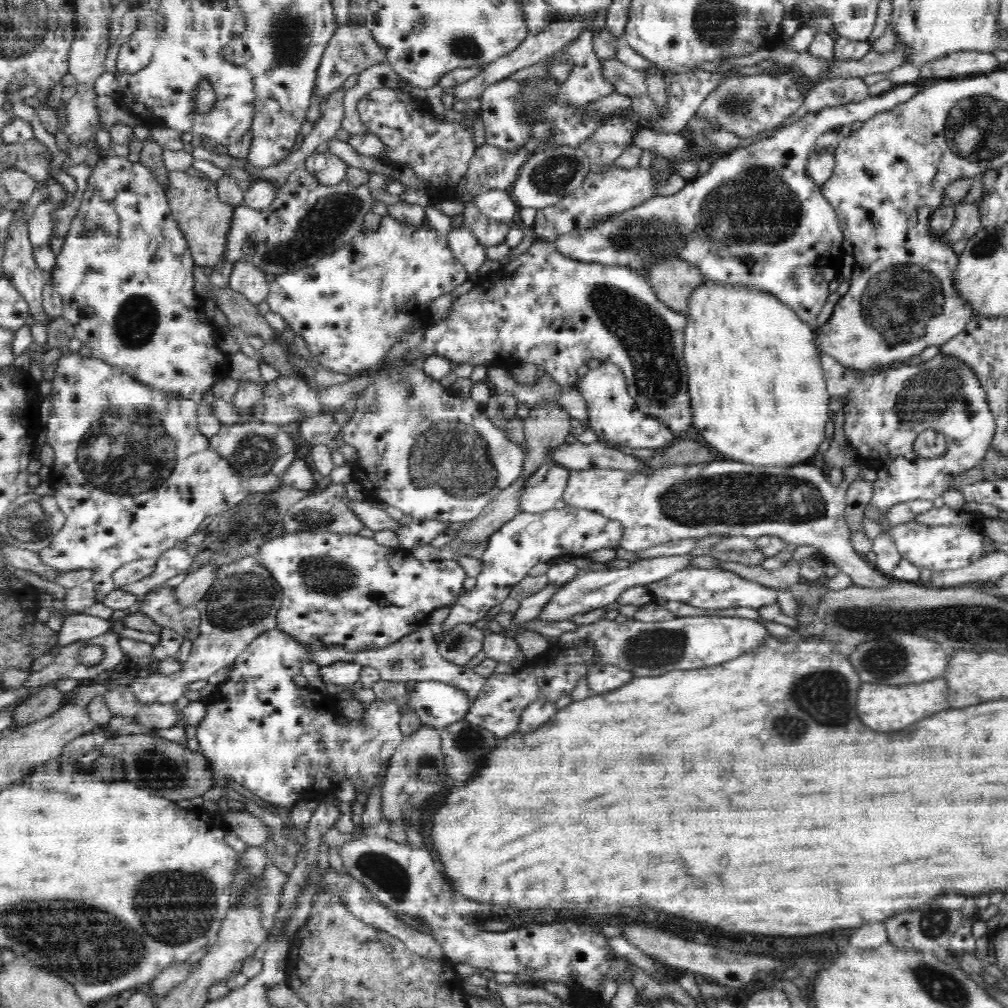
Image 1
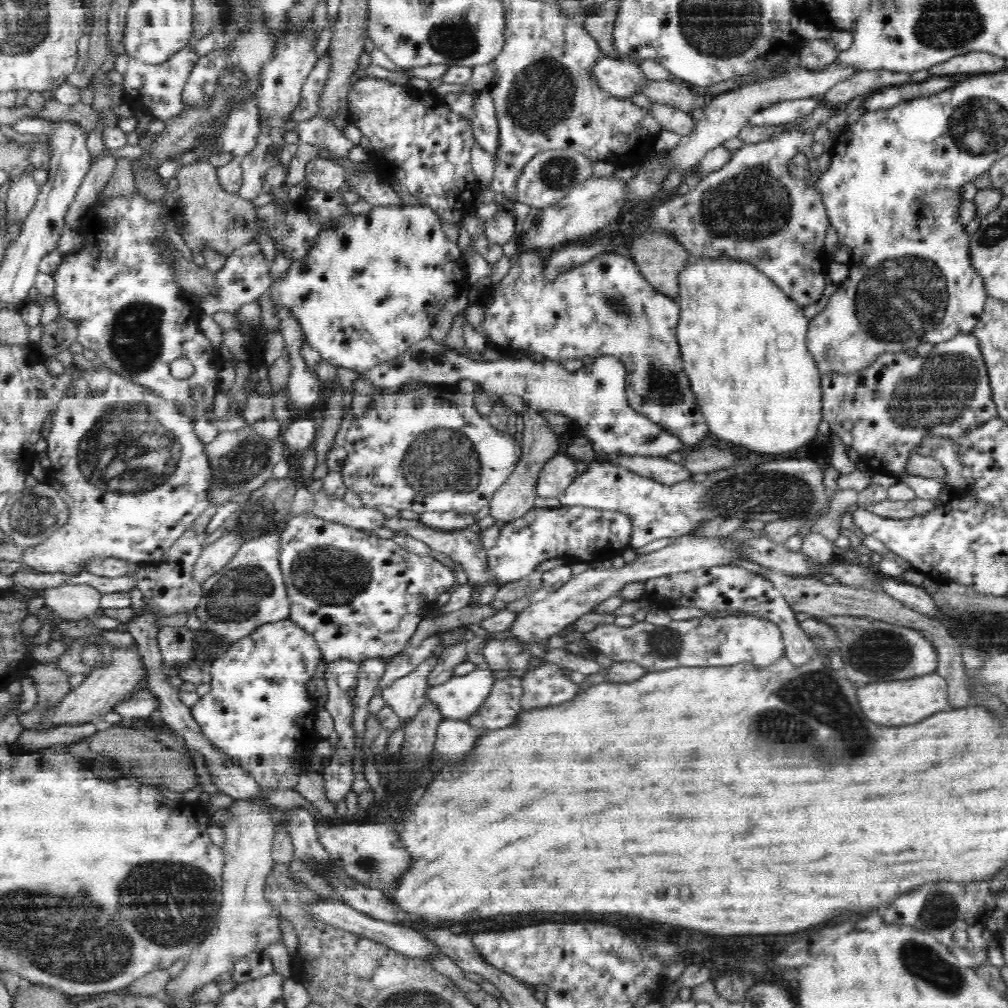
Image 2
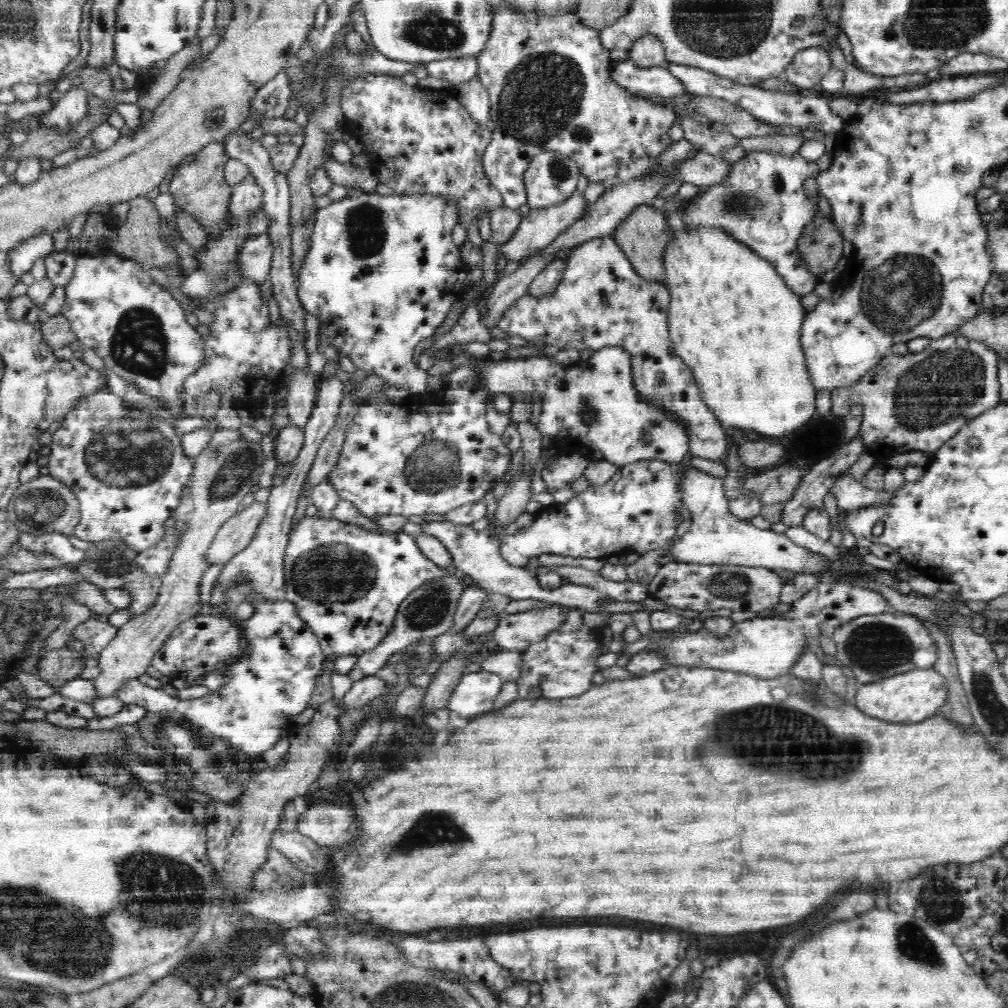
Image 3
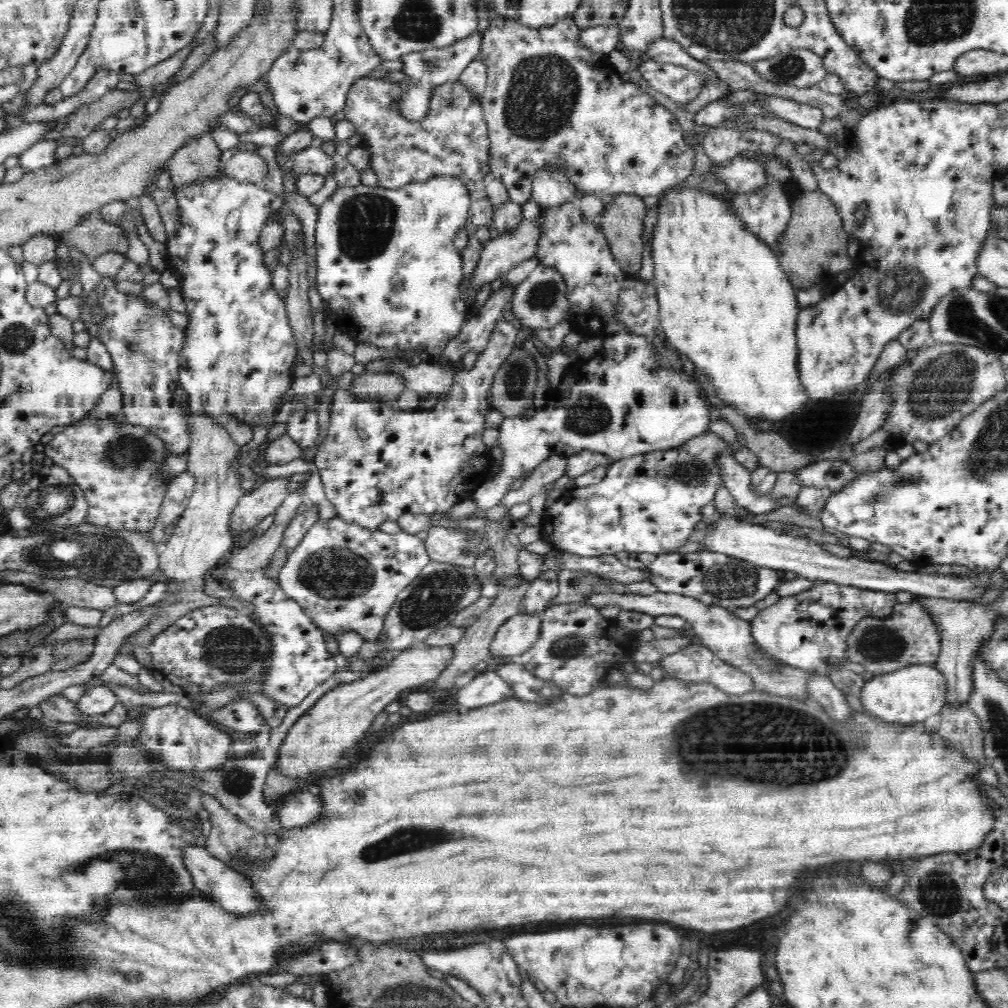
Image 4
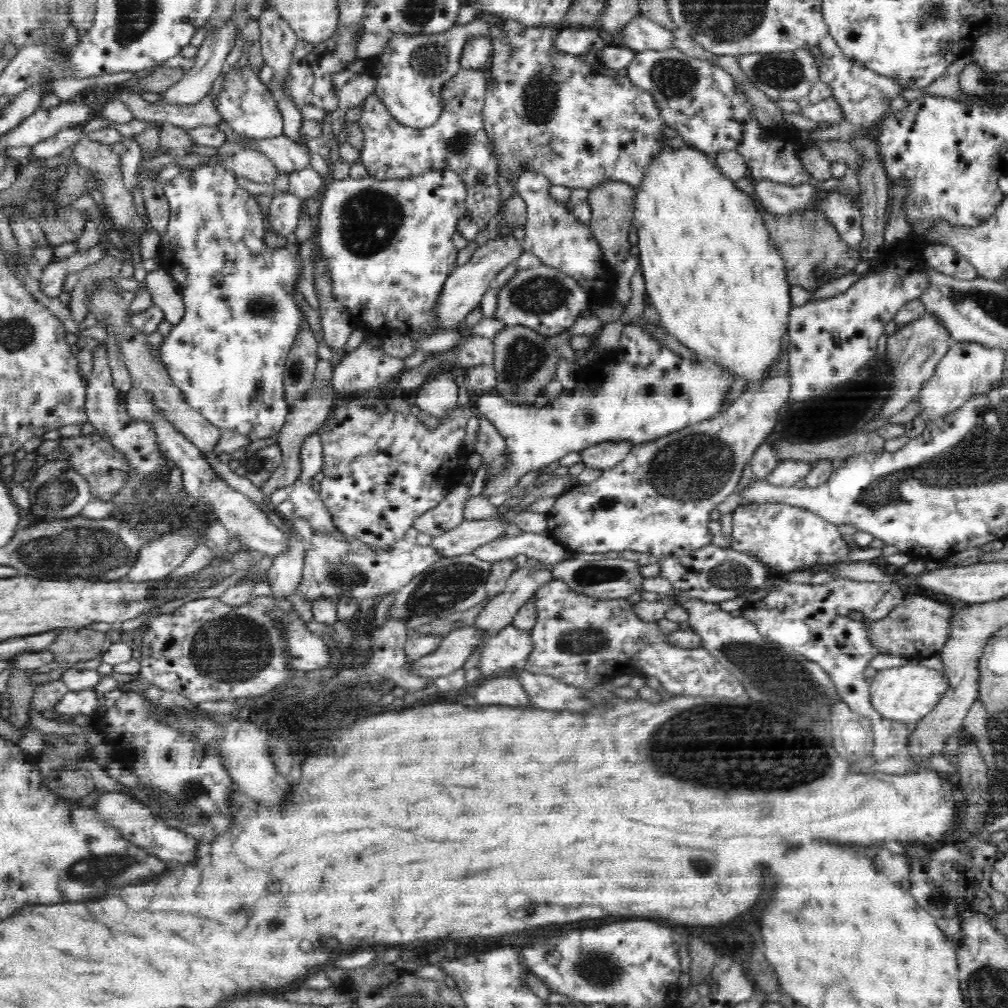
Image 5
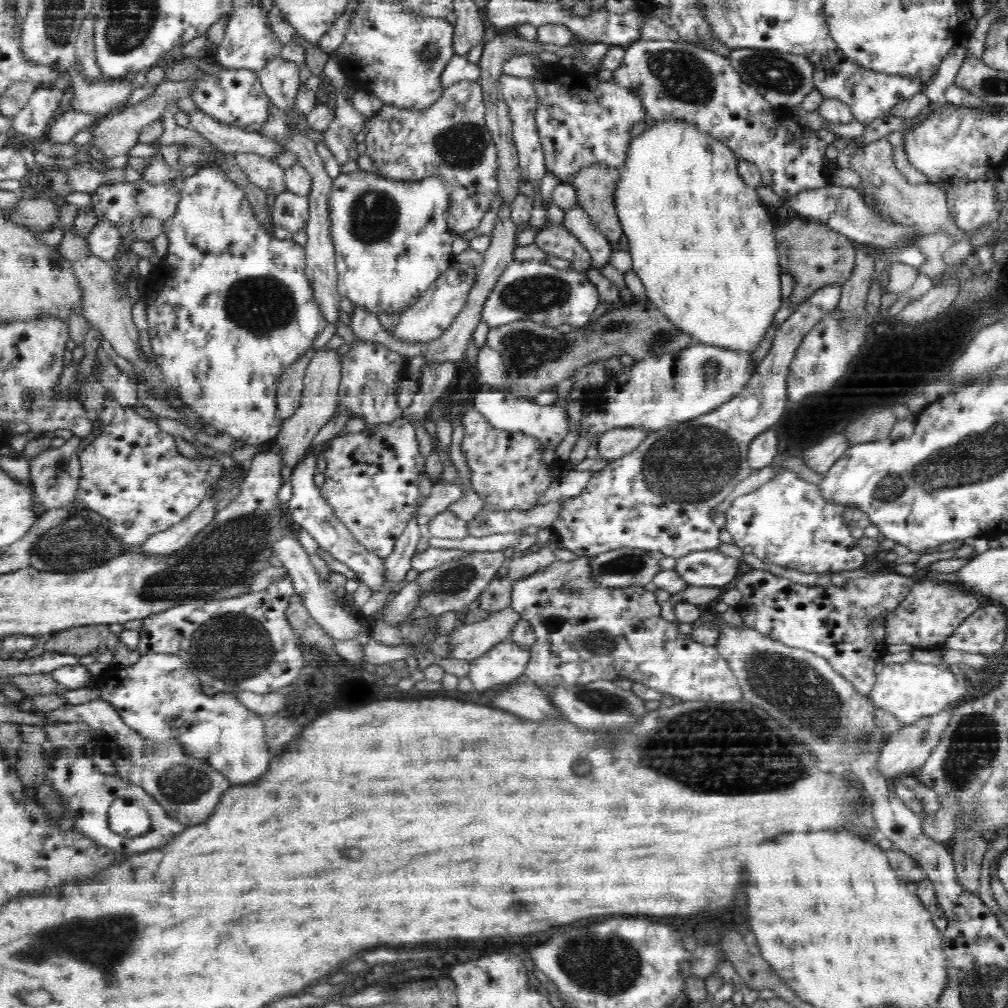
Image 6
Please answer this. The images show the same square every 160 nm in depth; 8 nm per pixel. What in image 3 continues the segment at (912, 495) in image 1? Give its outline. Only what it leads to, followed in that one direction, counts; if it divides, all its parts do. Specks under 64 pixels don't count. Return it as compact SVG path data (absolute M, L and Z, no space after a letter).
M956 333L947 334L946 337L930 341L929 345L921 352L910 353L907 355L895 355L891 352L886 354L884 358L880 359L880 362L876 363L868 372L865 372L850 386L834 386L831 390L831 404L832 404L832 416L834 418L846 418L852 410L852 406L858 406L862 408L862 421L858 432L858 437L865 449L865 453L868 454L874 460L887 462L889 458L898 457L900 454L912 453L913 451L920 451L926 453L935 454L946 441L949 441L955 434L959 433L960 428L964 428L967 425L968 420L972 421L972 418L980 417L987 410L994 408L994 406L1000 404L998 400L998 392L1000 385L998 385L998 369L996 369L997 352L994 348L990 348L985 342L982 342L978 338L970 338L967 334Z

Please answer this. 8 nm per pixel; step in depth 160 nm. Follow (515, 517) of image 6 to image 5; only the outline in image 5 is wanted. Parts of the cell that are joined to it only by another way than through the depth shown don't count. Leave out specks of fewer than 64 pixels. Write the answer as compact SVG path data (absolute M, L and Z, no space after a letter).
M500 519L464 521L438 536L433 536L430 546L441 557L474 555L482 545L494 541L502 532L500 524Z

